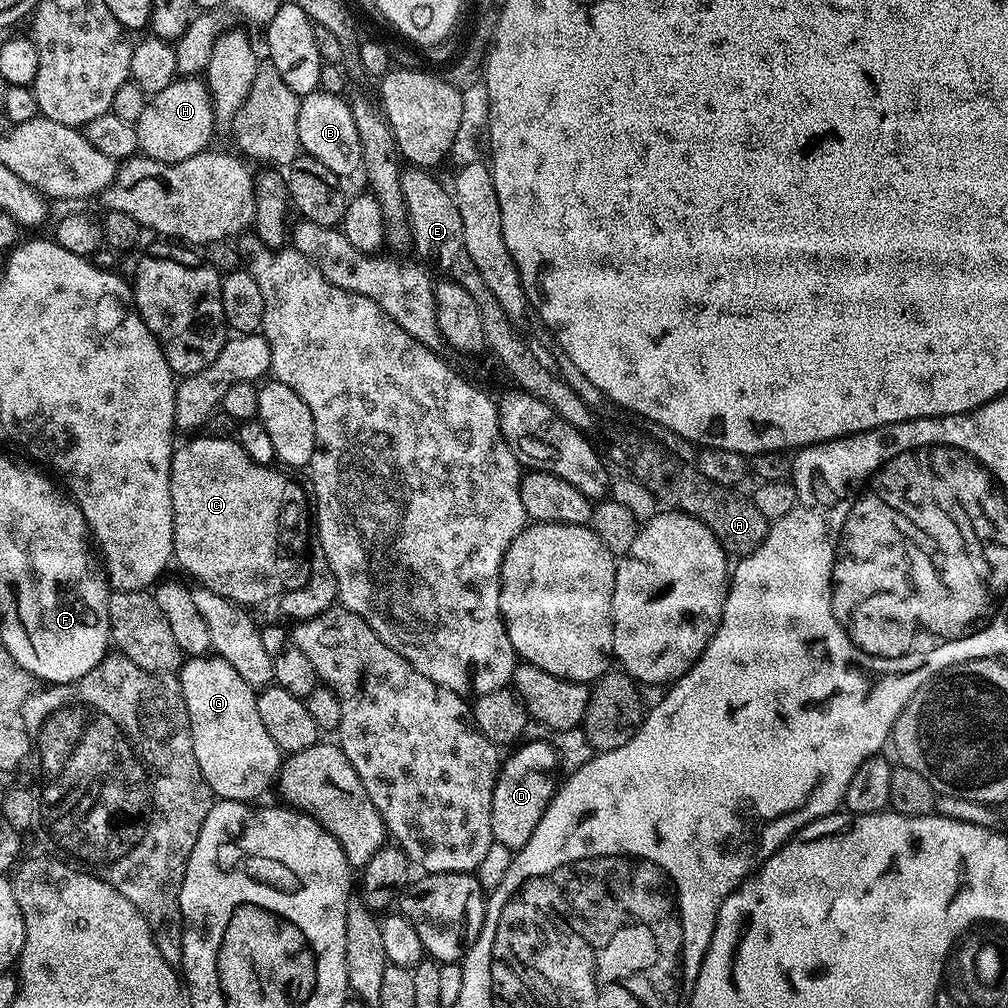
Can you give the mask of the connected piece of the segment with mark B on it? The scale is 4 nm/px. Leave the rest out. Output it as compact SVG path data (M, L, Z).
M314 91L300 97L298 106L298 142L303 155L313 156L326 170L347 178L351 172L359 173L362 165L362 142L358 142L358 130L354 126L354 114L344 96Z

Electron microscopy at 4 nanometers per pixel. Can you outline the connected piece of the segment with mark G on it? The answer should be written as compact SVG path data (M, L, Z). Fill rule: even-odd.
M215 654L185 659L178 669L182 694L190 718L190 730L194 742L194 758L198 758L198 770L210 786L213 797L221 800L255 801L280 775L282 753L280 747L266 734L262 718L258 718L257 693L222 657Z

